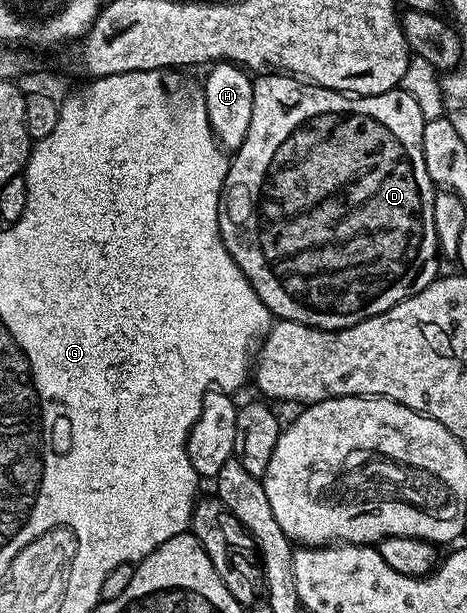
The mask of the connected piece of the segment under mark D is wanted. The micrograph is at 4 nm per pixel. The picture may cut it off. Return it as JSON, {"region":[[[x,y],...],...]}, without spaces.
{"region":[[[263,73],[253,85],[253,121],[241,149],[230,156],[223,192],[219,198],[219,232],[229,257],[245,273],[249,285],[261,297],[276,320],[288,319],[317,327],[321,331],[340,331],[374,315],[385,313],[393,305],[421,293],[440,274],[437,233],[433,229],[433,201],[436,186],[425,169],[423,124],[417,101],[400,89],[380,95],[349,95],[328,87],[314,86],[294,75]]]}

